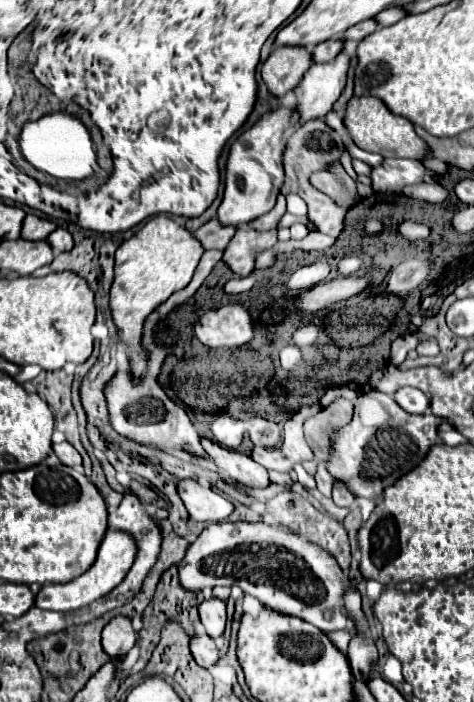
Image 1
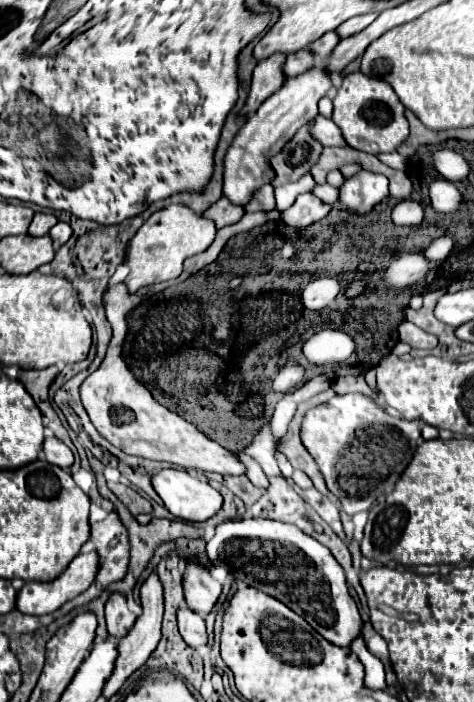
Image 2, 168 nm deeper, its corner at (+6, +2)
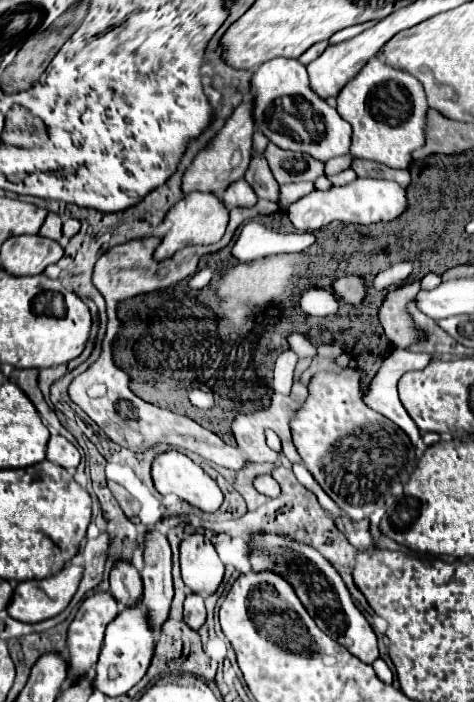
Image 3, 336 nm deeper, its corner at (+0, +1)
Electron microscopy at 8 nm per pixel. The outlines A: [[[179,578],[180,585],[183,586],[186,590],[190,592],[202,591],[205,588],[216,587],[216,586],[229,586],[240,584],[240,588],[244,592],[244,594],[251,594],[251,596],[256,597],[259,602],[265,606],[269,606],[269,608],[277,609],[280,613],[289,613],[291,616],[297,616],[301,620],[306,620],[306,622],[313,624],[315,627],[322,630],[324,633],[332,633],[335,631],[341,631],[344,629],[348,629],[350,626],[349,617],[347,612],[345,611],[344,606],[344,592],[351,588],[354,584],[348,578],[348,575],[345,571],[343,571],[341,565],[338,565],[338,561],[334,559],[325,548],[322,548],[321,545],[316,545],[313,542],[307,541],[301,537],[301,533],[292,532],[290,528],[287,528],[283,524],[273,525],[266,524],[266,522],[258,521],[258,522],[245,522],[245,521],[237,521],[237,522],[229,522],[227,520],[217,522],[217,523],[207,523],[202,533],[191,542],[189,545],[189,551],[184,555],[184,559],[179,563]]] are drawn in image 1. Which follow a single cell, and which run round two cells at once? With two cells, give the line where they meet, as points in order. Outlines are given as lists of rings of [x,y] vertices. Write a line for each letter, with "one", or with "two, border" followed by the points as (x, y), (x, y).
A: one

